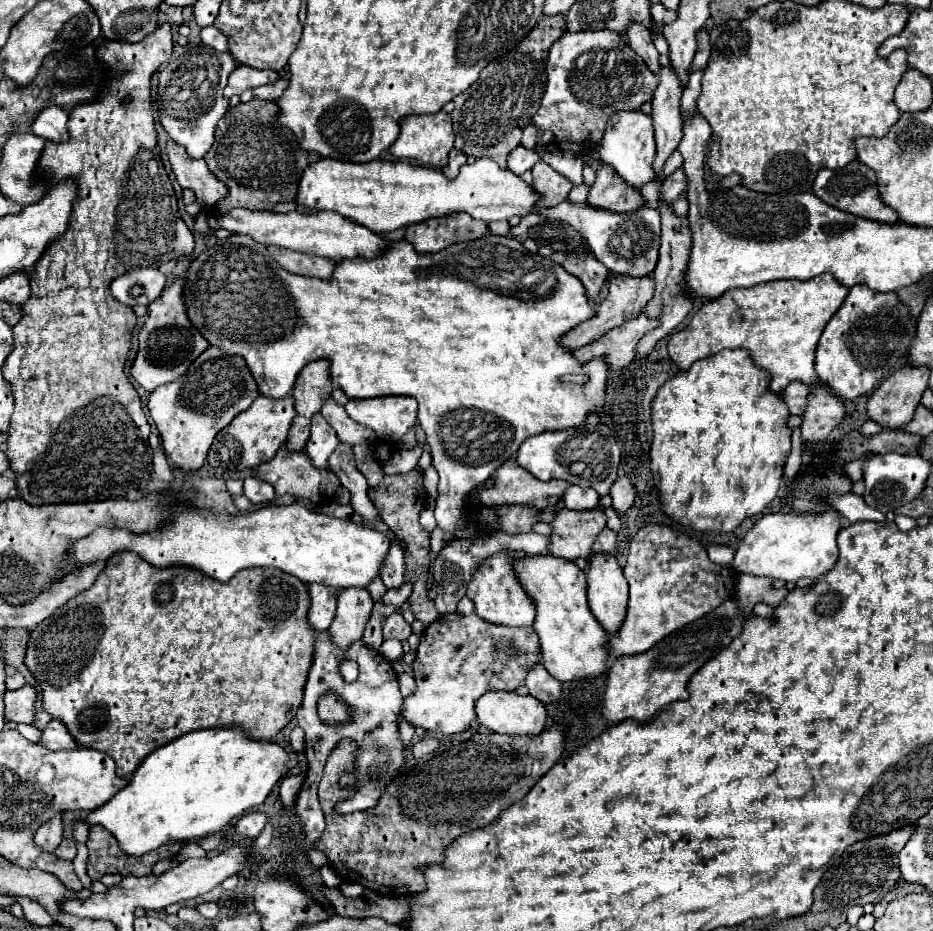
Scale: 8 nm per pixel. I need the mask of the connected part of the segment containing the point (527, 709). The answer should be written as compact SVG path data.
M486 691L476 701L478 723L496 733L518 733L518 735L534 735L546 727L548 713L544 705L532 695L518 695L514 691Z

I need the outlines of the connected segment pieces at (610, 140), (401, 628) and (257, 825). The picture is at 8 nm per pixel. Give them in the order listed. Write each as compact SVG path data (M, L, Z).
M620 111L618 115L612 115L606 126L606 133L602 137L602 143L598 145L600 159L614 167L616 173L636 189L642 189L646 183L654 181L654 157L656 157L656 141L654 141L654 129L650 123L650 117L640 111Z
M390 615L386 621L384 621L384 639L398 639L398 641L406 641L410 637L412 629L410 629L410 623L404 621L402 615Z
M252 811L252 813L246 813L238 819L236 823L236 831L240 833L240 837L244 839L256 839L260 835L260 831L264 829L268 821L268 815L266 813L258 813L258 811Z

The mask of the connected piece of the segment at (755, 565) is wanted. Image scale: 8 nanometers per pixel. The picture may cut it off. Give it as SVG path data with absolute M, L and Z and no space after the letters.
M770 513L764 515L754 523L754 527L744 535L740 541L740 547L734 555L732 569L738 573L748 573L754 577L768 577L768 579L782 579L782 581L798 581L798 579L816 579L824 575L838 557L838 547L836 547L836 535L840 531L840 513L838 515L792 515L792 513Z

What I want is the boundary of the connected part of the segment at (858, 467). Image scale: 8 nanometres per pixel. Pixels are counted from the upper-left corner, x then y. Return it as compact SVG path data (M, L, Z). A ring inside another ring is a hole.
M868 455L868 457L860 457L860 459L854 459L854 461L850 461L846 467L844 467L844 473L852 479L852 481L860 481L862 479L862 463L866 461L866 459L870 459L872 455Z

